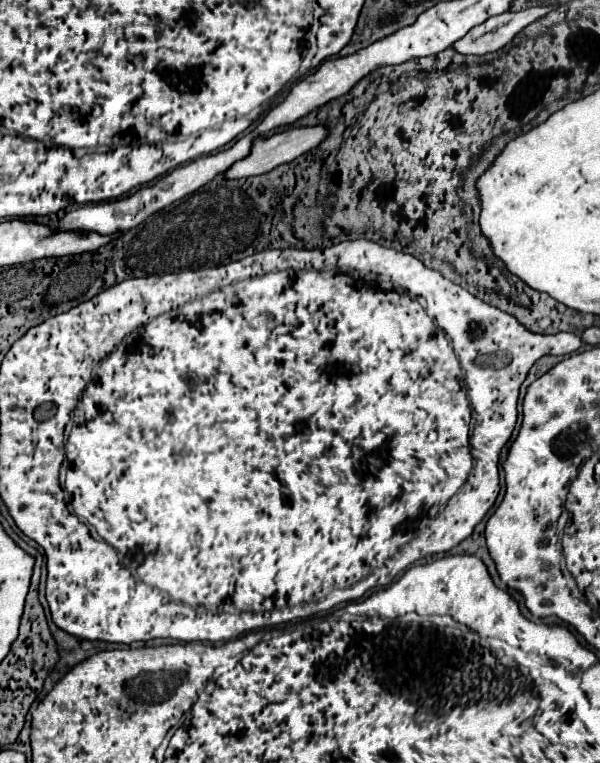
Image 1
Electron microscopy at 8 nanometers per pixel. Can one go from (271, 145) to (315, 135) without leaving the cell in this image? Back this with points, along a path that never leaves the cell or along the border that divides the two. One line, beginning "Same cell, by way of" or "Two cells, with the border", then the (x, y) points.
Same cell, by way of (273, 143)

